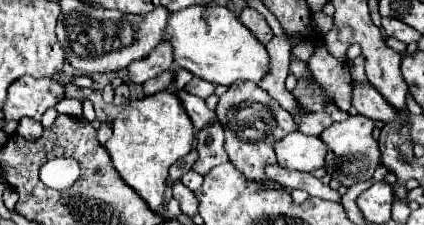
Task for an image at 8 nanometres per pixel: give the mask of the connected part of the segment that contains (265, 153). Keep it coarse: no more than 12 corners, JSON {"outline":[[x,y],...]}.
{"outline":[[234,82],[216,116],[230,162],[258,182],[272,144],[298,130],[254,82]]}

